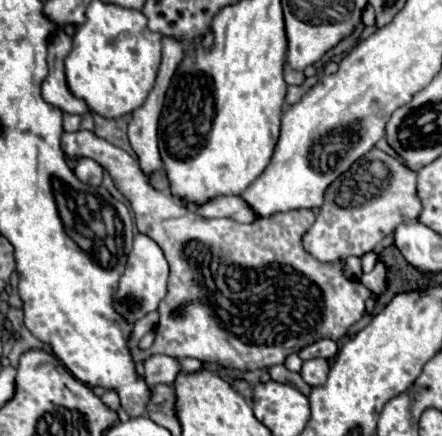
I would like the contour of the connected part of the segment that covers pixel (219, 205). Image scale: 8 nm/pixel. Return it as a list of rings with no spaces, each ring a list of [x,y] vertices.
[[[217,196],[201,206],[193,206],[183,202],[183,206],[187,206],[189,210],[195,210],[197,214],[201,214],[203,218],[233,218],[237,222],[255,222],[259,220],[255,216],[255,212],[251,212],[251,208],[247,208],[247,204],[243,204],[243,200],[239,200],[239,196]]]

